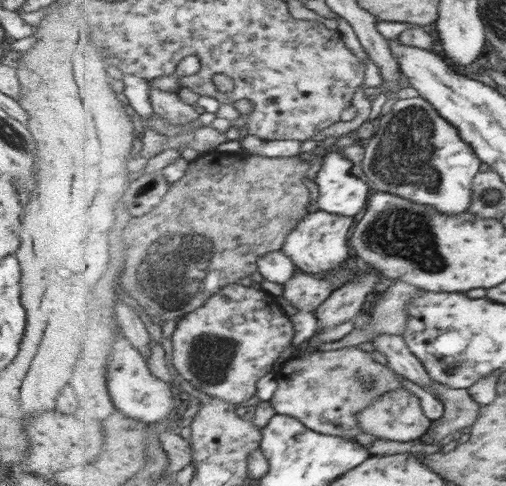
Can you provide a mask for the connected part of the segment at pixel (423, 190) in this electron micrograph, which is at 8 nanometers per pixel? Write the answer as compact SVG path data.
M417 96L415 98L405 98L399 99L387 114L384 114L379 118L379 127L372 135L372 137L363 143L364 145L364 157L361 161L361 169L364 171L365 176L368 178L368 183L372 186L375 192L386 192L396 194L406 199L415 201L416 203L421 203L424 205L429 205L434 209L439 209L442 213L450 215L458 215L461 213L470 212L472 202L474 201L475 195L475 177L479 175L480 167L482 167L482 161L475 152L475 149L461 136L459 129L447 119L444 119L427 99L422 96Z

